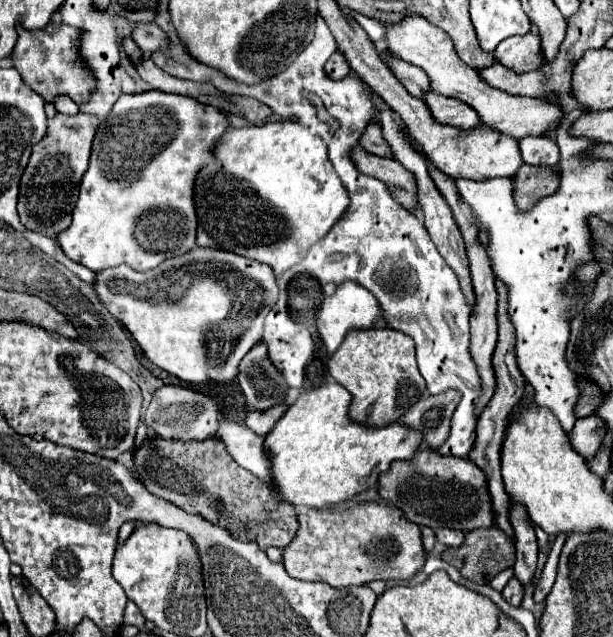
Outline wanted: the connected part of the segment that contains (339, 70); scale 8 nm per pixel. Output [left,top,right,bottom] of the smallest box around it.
[327,51,351,79]

